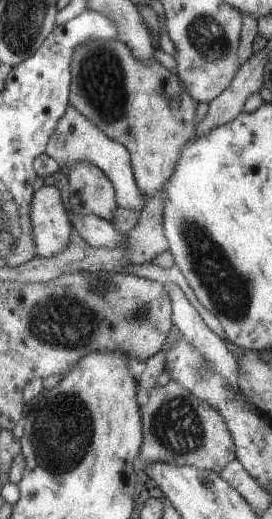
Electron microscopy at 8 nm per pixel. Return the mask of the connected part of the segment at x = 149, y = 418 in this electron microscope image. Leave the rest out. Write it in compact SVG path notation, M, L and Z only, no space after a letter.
M170 381L164 386L155 385L147 393L148 401L141 407L141 432L144 439L141 443L141 457L144 465L152 463L170 463L176 467L195 467L202 471L214 471L219 473L225 465L235 458L235 447L232 437L224 425L224 419L218 411L206 405L204 401L198 401L190 391L178 385L175 381Z

